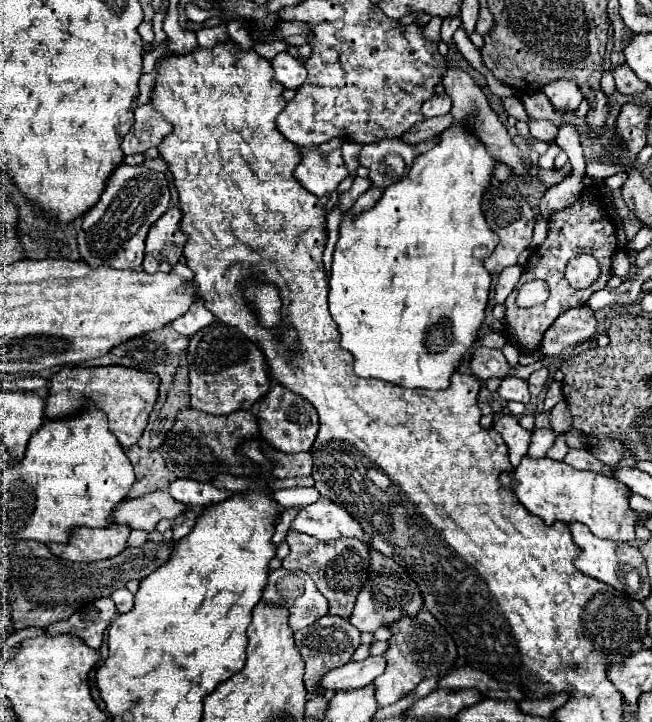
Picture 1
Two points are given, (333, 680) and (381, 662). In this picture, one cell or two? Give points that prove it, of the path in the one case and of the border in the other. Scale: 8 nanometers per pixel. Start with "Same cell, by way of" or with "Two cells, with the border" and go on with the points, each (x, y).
Same cell, by way of (349, 680)

